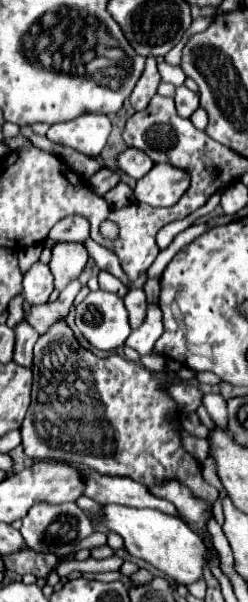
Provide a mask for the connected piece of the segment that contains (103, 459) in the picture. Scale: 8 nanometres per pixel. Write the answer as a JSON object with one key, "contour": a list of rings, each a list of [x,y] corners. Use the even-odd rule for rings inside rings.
{"contour":[[[62,318],[60,322],[56,322],[56,326],[52,326],[52,330],[48,330],[48,334],[42,334],[42,336],[38,338],[38,342],[36,342],[36,346],[34,346],[32,372],[34,372],[32,404],[30,404],[30,408],[28,408],[28,414],[26,414],[26,418],[24,418],[24,424],[22,424],[22,428],[20,428],[20,430],[22,430],[22,448],[24,448],[24,454],[26,454],[26,456],[30,456],[30,458],[34,458],[34,460],[62,460],[62,462],[78,462],[78,464],[86,464],[86,466],[92,466],[92,468],[94,468],[96,472],[100,472],[100,474],[128,476],[128,478],[132,478],[132,480],[136,480],[136,482],[140,482],[140,484],[144,484],[144,486],[148,486],[148,488],[156,486],[158,482],[176,480],[176,482],[180,482],[182,486],[190,488],[190,492],[192,492],[194,498],[200,498],[200,500],[206,502],[208,506],[214,504],[214,500],[218,498],[218,490],[216,490],[214,486],[210,486],[210,484],[204,482],[204,478],[202,478],[202,470],[200,470],[198,462],[196,462],[188,452],[182,450],[182,446],[180,446],[180,438],[178,438],[176,432],[174,432],[176,424],[168,424],[168,422],[166,422],[166,414],[172,412],[172,410],[176,410],[176,402],[160,390],[162,380],[160,380],[156,374],[148,372],[146,368],[142,368],[142,366],[138,366],[138,364],[134,364],[134,362],[130,362],[130,360],[126,360],[126,358],[122,358],[122,356],[118,356],[118,358],[110,358],[110,360],[102,360],[102,358],[98,358],[96,354],[92,354],[88,348],[84,348],[84,346],[76,340],[72,328],[66,324],[64,318]]]}

